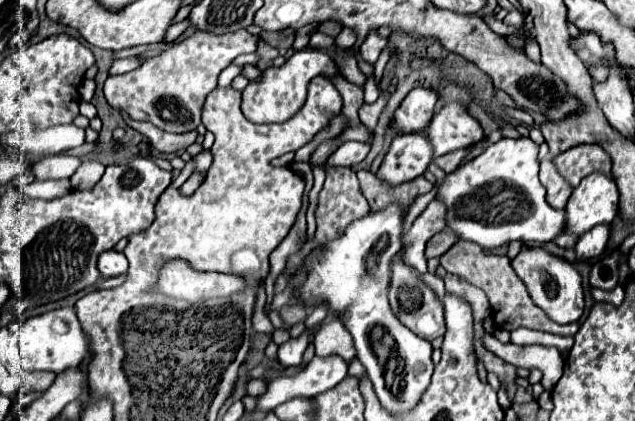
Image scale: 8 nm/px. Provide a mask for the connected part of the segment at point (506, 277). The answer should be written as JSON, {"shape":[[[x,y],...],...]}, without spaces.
{"shape":[[[458,241],[456,245],[452,245],[442,257],[440,257],[440,265],[454,275],[464,277],[468,283],[480,287],[490,301],[492,307],[492,317],[496,327],[512,331],[518,327],[528,327],[528,329],[544,329],[548,333],[558,333],[558,335],[576,335],[578,331],[578,323],[568,323],[568,325],[558,325],[552,319],[548,319],[548,315],[536,307],[532,303],[532,299],[526,295],[526,287],[524,283],[516,277],[510,259],[508,257],[500,257],[494,253],[486,253],[482,251],[478,245],[470,243],[470,241]]]}

